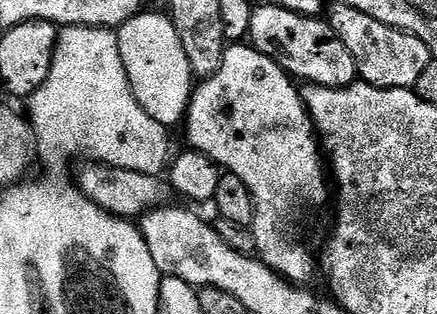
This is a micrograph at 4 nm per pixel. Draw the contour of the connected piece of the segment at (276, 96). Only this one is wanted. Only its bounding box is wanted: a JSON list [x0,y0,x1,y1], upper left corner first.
[186,46,330,285]

